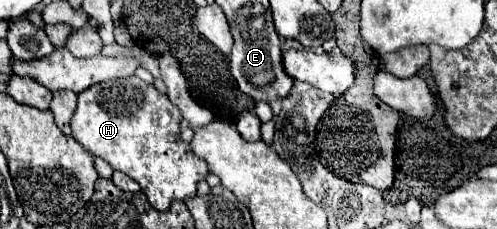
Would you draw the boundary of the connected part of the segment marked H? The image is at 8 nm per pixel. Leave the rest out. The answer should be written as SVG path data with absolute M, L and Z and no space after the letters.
M127 77L97 83L81 91L71 129L85 151L135 179L151 207L167 211L173 201L195 197L197 183L209 175L207 163L187 151L183 141L179 141L179 121L179 109L163 93L137 77Z

